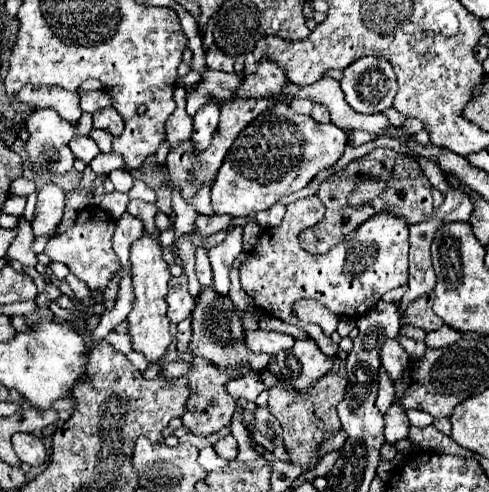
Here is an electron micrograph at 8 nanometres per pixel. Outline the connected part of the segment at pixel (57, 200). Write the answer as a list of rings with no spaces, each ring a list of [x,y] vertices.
[[[46,184],[38,190],[38,204],[34,212],[34,236],[50,236],[60,224],[64,212],[64,190],[56,184]]]

